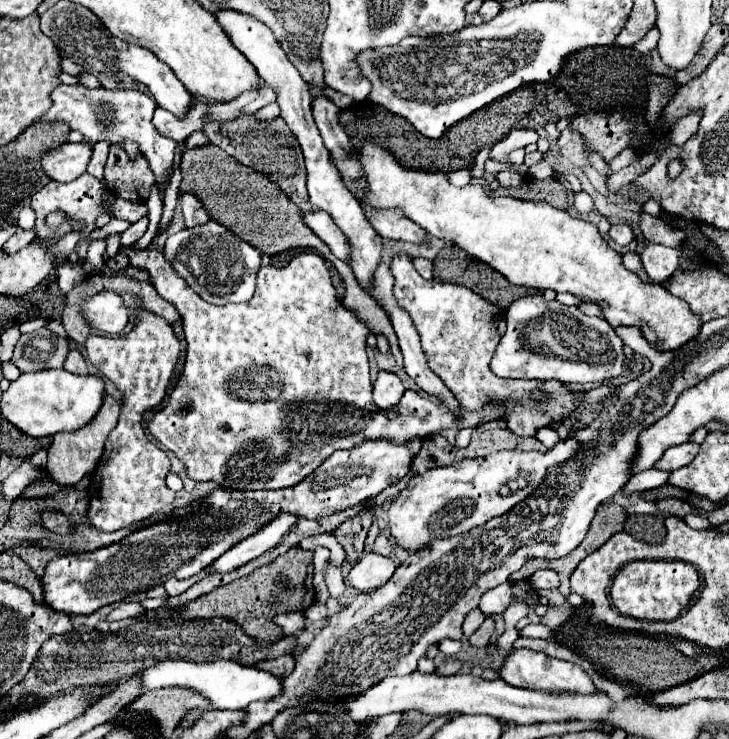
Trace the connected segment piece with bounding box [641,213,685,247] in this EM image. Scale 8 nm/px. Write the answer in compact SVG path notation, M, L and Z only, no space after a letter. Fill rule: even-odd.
M641 213L641 227L643 227L643 233L649 235L651 241L659 244L670 247L681 247L685 243L685 235L681 231L671 229L665 221L661 221L657 217ZM647 228L649 228L649 233L647 233Z

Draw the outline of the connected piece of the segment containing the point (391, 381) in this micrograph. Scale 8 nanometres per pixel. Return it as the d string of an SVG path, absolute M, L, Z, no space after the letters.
M379 371L373 385L373 403L379 407L395 407L403 395L405 387L395 373Z

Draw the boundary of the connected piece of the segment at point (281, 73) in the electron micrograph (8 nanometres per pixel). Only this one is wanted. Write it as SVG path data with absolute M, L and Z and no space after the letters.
M217 11L215 13L217 23L227 33L227 37L233 41L233 45L255 65L259 77L277 93L277 105L281 107L281 119L289 125L291 133L297 137L303 155L305 155L305 167L307 167L307 189L309 189L309 201L315 209L327 211L337 227L343 231L343 235L349 241L351 255L349 255L349 267L353 269L359 285L363 289L371 287L371 275L375 273L375 267L381 263L381 237L377 231L367 223L367 217L363 215L361 203L343 187L343 179L339 179L339 171L335 171L331 157L327 155L327 149L323 145L323 139L319 135L319 129L311 115L311 95L307 83L301 79L299 71L293 67L293 63L287 59L285 51L279 47L273 33L259 23L255 17L249 17L239 11Z

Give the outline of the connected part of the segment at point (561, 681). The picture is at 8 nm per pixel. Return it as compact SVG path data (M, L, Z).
M511 649L503 665L499 667L499 677L513 687L527 687L527 689L541 689L541 691L577 691L577 693L591 693L597 691L593 681L585 675L585 671L567 661L559 661L555 657L549 657L541 651L533 649Z

